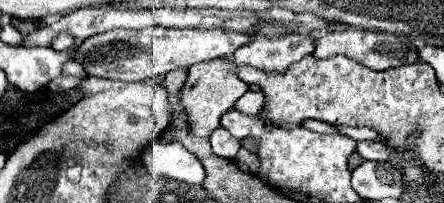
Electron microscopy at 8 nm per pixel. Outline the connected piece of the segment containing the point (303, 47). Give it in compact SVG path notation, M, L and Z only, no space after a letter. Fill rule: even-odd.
M290 34L284 38L254 38L250 44L238 48L232 60L242 66L254 66L264 72L284 74L294 62L312 54L314 38Z

